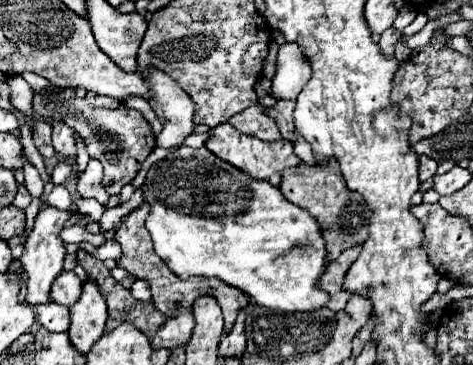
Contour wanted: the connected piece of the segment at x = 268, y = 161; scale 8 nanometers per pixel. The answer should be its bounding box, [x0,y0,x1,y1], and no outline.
[206,123,300,179]

